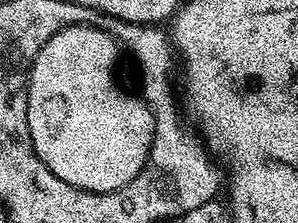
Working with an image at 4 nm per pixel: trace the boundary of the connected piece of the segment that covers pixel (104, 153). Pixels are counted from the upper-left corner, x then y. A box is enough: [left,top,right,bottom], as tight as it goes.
[27,25,155,194]

